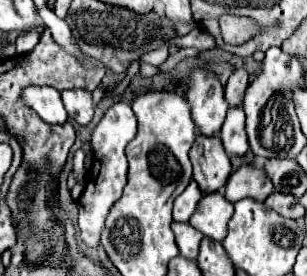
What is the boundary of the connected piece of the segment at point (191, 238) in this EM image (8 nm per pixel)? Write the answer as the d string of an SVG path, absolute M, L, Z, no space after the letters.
M173 222L171 230L175 234L175 242L179 246L179 254L187 260L197 260L199 254L199 242L203 238L201 232L197 232L187 222Z

